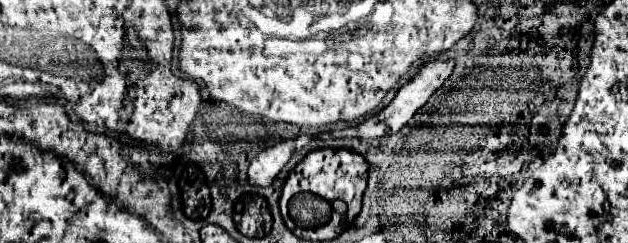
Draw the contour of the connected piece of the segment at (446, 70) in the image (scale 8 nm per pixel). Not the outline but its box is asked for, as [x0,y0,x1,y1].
[339,58,455,140]

